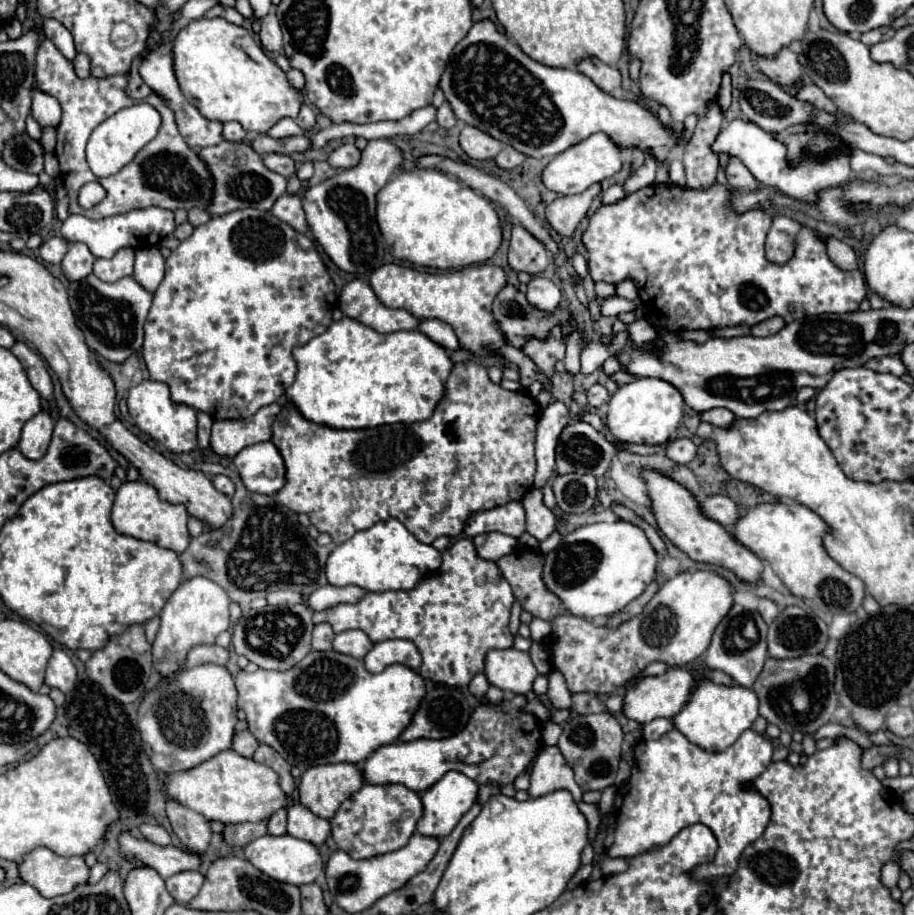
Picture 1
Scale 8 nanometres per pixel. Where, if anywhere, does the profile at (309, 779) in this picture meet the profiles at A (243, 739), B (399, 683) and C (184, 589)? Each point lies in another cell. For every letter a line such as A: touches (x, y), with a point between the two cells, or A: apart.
A: apart
B: touches (333, 762)
C: apart

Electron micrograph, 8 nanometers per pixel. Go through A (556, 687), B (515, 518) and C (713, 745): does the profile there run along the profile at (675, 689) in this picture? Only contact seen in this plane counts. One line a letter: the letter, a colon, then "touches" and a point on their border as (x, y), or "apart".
A: apart
B: apart
C: touches (682, 707)

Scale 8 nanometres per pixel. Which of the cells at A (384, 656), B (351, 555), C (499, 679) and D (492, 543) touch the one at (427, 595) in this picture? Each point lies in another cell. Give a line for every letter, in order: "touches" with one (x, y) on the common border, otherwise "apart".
A: touches (405, 639)
B: touches (412, 587)
C: touches (489, 651)
D: touches (479, 554)

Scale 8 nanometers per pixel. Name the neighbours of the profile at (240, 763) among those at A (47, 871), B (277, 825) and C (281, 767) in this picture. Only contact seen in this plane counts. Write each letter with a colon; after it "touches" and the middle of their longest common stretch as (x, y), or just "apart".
A: apart
B: touches (274, 813)
C: touches (275, 771)

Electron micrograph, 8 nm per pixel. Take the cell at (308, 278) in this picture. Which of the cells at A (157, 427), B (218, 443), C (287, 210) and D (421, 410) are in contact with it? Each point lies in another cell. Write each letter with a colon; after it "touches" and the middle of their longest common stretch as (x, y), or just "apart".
A: touches (170, 395)
B: touches (250, 415)
C: touches (287, 223)
D: touches (295, 359)

